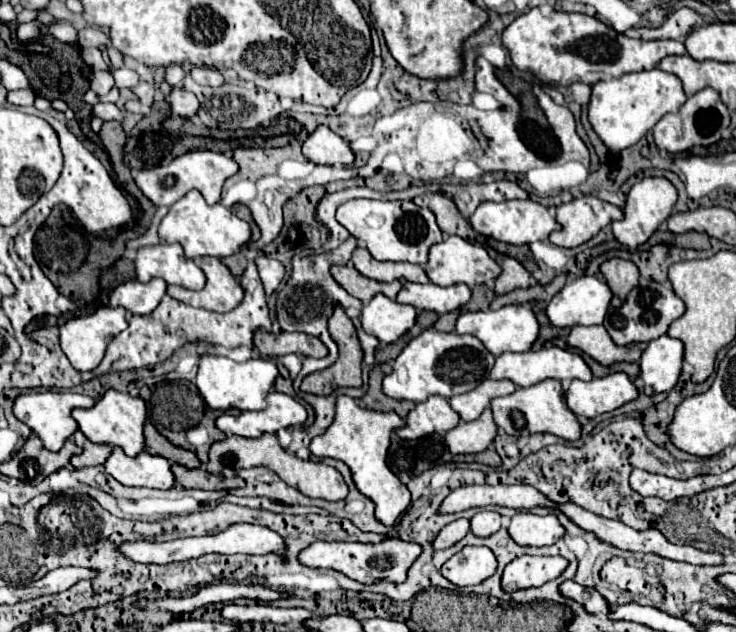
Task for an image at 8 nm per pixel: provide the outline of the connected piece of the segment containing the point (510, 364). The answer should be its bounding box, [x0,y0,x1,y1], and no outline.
[490,347,592,387]

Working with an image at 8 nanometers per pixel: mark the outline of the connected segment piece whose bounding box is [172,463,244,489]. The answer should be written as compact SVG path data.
M172 465L172 473L176 483L180 483L186 489L236 489L236 487L244 487L244 479L240 477L232 477L232 479L224 479L218 475L212 475L204 469L188 469L182 465Z

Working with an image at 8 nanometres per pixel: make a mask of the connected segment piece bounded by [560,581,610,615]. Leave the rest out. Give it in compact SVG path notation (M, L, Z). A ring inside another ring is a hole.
M564 581L560 585L560 591L564 597L570 597L570 599L582 603L588 613L596 613L596 615L610 613L610 603L594 587L584 587L584 585L578 585L576 581Z

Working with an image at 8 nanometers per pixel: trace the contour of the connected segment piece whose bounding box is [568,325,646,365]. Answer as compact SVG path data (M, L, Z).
M574 325L568 335L568 345L588 353L600 365L614 365L620 361L636 363L646 349L646 343L630 343L624 347L616 345L602 325Z

